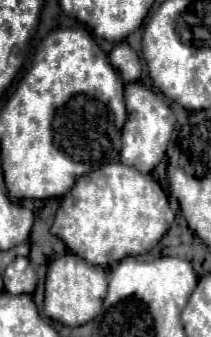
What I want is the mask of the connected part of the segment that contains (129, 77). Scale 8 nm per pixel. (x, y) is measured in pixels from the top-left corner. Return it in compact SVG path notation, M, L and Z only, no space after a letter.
M119 43L113 47L113 51L109 53L111 65L115 67L115 71L119 73L119 77L125 83L135 83L141 75L141 61L137 57L137 53L127 45L127 43Z

